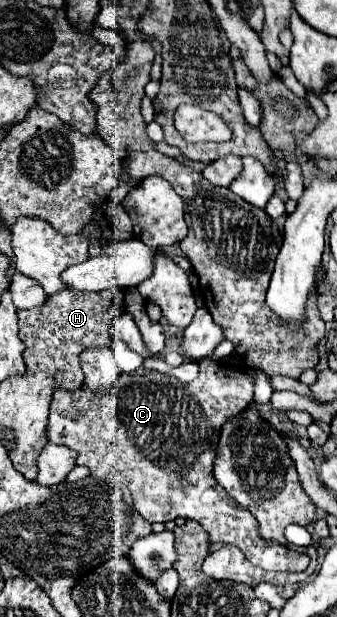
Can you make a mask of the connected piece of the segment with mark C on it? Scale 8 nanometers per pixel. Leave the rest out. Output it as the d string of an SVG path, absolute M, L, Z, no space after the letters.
M209 358L199 362L199 376L185 384L173 378L163 378L159 372L149 372L145 368L133 374L123 374L113 386L109 398L93 398L85 388L77 392L59 390L53 394L53 406L49 410L47 438L49 442L63 444L77 452L77 464L87 466L91 476L111 484L125 484L133 494L135 510L147 522L167 522L175 518L195 520L203 526L209 542L235 544L253 565L272 572L301 572L309 564L309 558L297 550L283 544L265 542L257 534L257 520L245 508L241 508L225 492L223 486L213 478L213 462L217 454L217 440L223 422L241 414L253 402L253 376L243 366L209 362Z

